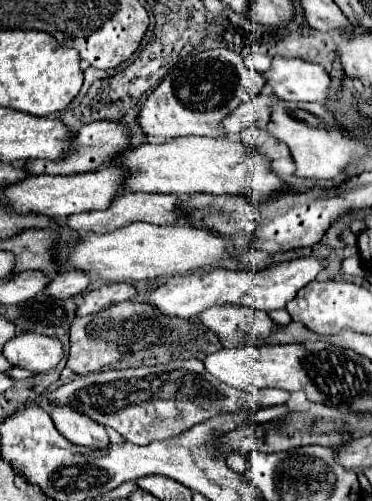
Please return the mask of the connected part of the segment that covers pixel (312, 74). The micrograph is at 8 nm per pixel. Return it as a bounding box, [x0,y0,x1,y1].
[265,57,331,101]

